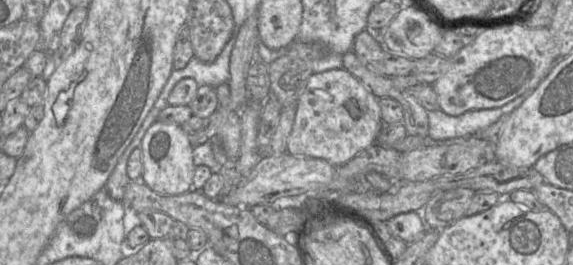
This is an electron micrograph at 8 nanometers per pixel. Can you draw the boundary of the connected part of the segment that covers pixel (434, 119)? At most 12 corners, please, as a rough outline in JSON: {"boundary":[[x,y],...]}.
{"boundary":[[531,93],[499,108],[450,116],[428,111],[428,137],[471,137],[517,109]]}

